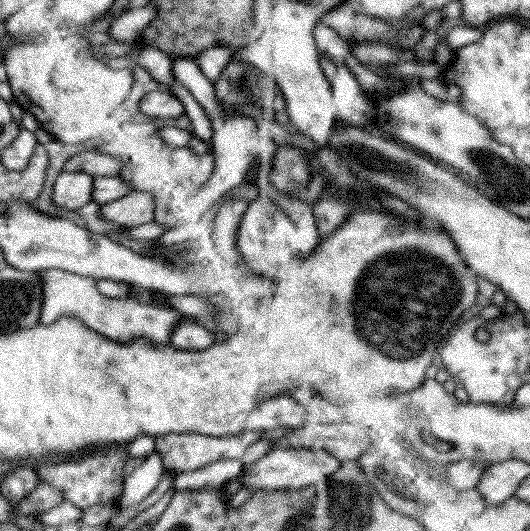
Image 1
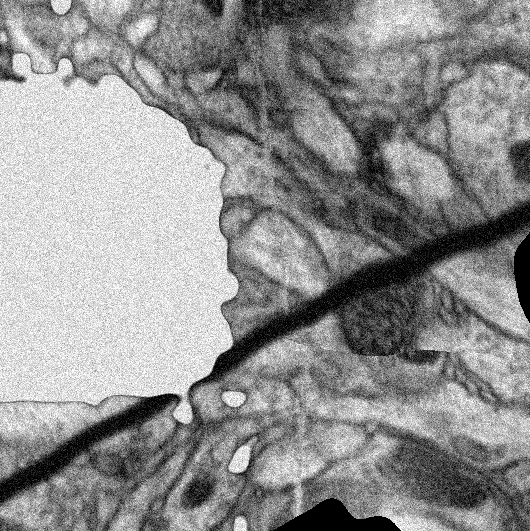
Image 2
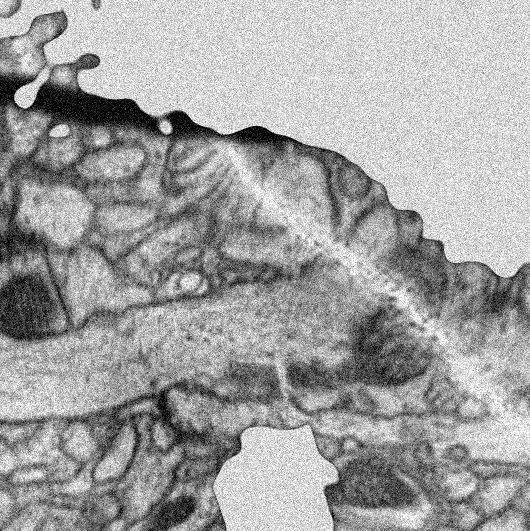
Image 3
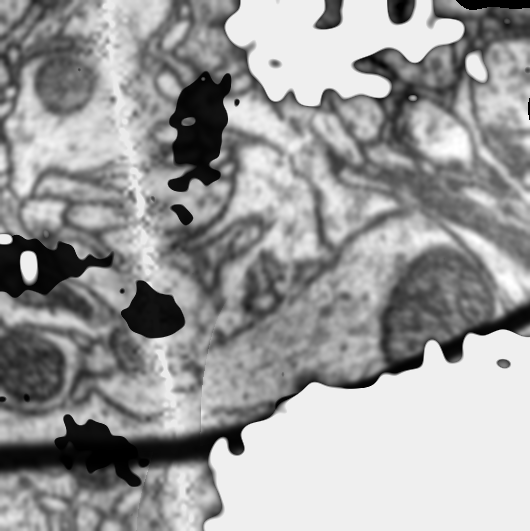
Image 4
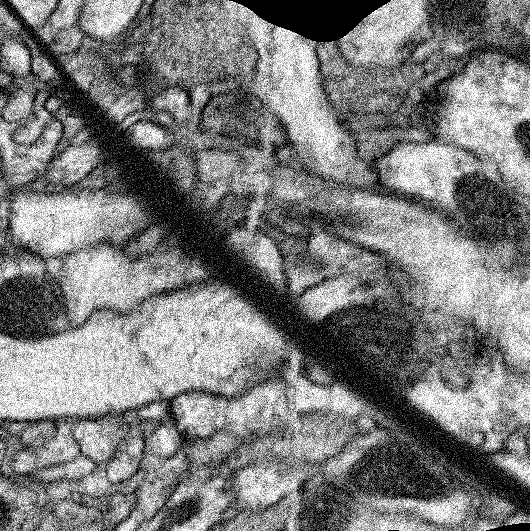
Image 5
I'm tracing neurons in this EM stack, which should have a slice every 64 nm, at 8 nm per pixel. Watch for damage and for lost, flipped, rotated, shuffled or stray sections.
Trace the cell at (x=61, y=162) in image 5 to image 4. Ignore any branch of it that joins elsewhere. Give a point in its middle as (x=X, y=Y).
(x=40, y=216)

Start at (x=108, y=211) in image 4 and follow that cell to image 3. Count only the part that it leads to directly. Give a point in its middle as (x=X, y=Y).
(x=96, y=136)

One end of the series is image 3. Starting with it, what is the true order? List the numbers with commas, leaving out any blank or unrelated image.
3, 5, 1, 2, 4

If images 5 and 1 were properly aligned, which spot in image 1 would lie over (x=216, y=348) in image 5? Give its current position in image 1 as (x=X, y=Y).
(x=212, y=400)

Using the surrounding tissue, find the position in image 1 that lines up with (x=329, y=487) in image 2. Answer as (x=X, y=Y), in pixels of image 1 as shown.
(x=348, y=484)

